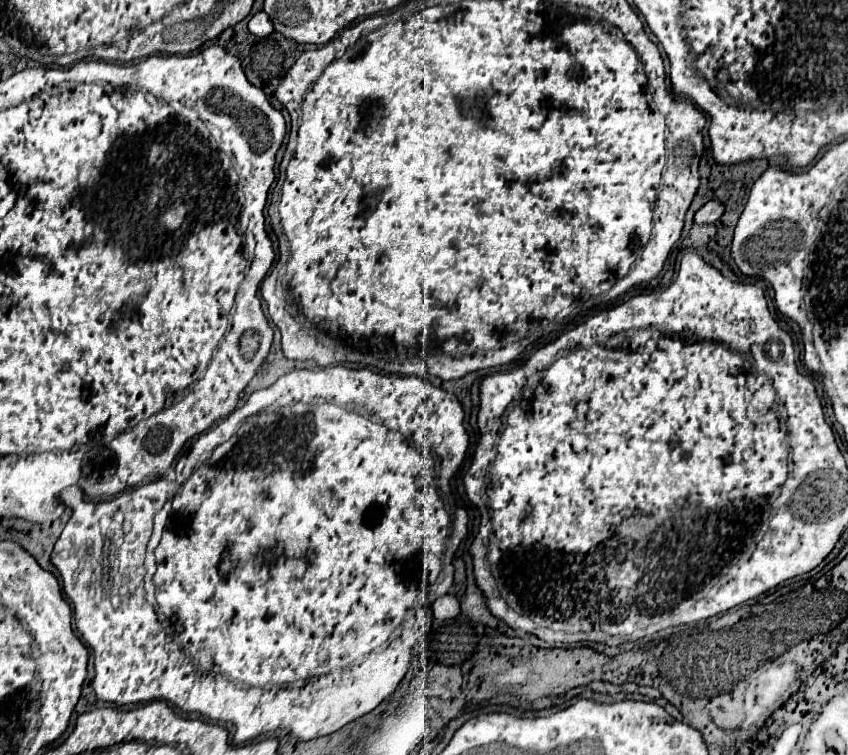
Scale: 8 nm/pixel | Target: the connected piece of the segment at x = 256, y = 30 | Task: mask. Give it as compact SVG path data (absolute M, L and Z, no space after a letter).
M260 11L260 13L256 13L256 15L250 19L248 29L250 29L250 33L256 35L256 37L268 37L268 35L274 31L274 25L272 25L272 21L268 19L268 15L266 15L264 11Z

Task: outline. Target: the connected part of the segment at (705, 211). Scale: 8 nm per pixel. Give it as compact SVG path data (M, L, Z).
M710 199L706 205L702 205L698 211L696 211L696 217L694 221L698 225L704 225L704 223L716 223L724 213L724 203L718 201L718 199Z

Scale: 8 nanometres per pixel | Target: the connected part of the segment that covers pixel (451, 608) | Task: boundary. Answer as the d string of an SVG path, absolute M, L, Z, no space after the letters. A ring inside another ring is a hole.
M442 595L430 605L430 609L432 609L432 617L438 621L454 619L460 613L460 601L454 595Z

